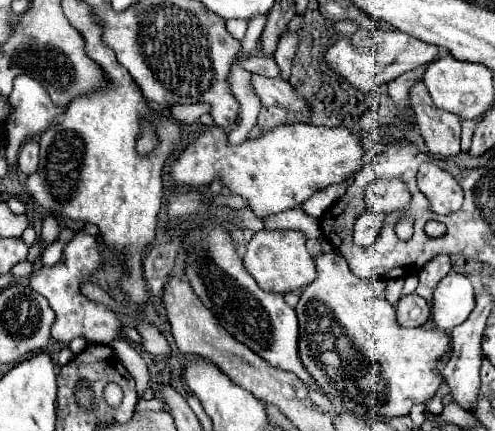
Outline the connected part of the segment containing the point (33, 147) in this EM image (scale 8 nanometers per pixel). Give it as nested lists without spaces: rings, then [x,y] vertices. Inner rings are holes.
[[[27,139],[27,143],[23,145],[23,149],[19,153],[17,169],[31,175],[37,167],[37,161],[39,161],[39,143],[35,139]]]

